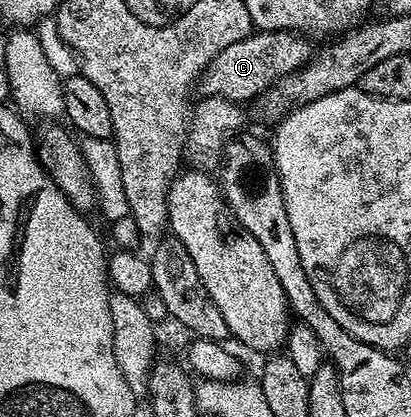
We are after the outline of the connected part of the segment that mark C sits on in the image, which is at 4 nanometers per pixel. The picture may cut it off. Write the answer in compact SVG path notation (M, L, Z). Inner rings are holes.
M258 30L244 40L228 44L224 52L216 55L202 72L196 90L203 98L223 98L239 104L249 103L262 94L285 74L298 70L312 57L312 49L305 37L289 30Z

